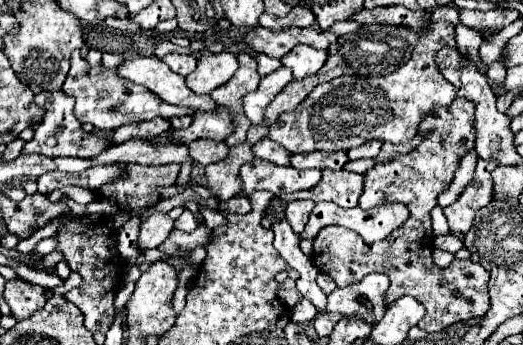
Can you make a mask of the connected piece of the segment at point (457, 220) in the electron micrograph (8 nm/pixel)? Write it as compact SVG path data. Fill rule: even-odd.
M478 160L472 182L466 186L466 190L460 194L460 198L454 204L444 208L444 214L448 218L448 226L452 232L470 230L474 214L490 202L490 188L492 188L490 172L496 166L498 164L486 164L486 160Z

